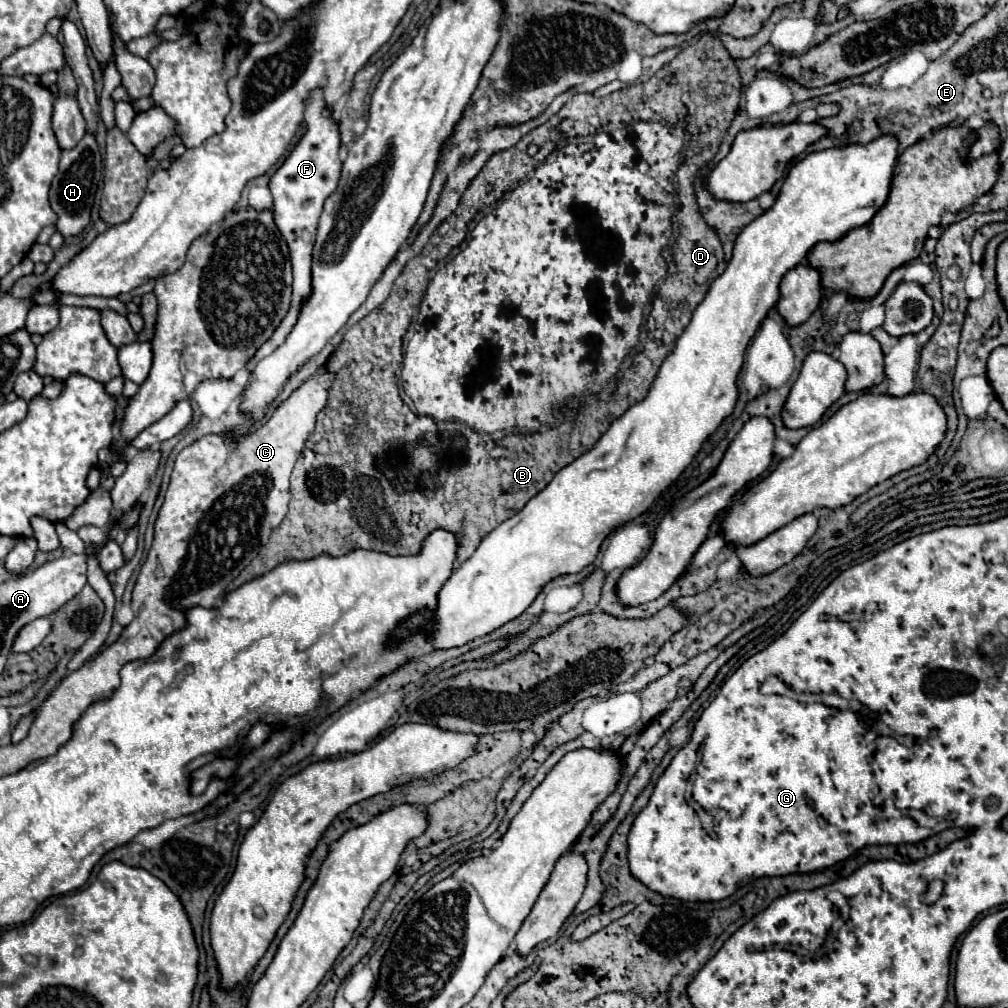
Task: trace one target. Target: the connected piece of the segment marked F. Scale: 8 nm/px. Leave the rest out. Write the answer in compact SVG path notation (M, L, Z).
M320 87L312 89L308 99L306 99L306 109L304 109L304 125L306 133L300 137L296 147L290 151L286 161L282 163L280 169L270 177L270 191L274 197L274 221L282 233L282 237L288 243L290 249L290 261L294 269L294 283L292 283L292 303L288 309L288 315L282 319L280 327L274 331L272 339L268 339L256 355L248 361L248 371L256 367L256 363L270 355L280 343L284 343L286 335L292 331L296 325L296 319L300 315L300 307L312 293L312 247L318 231L318 221L320 221L320 211L324 207L324 201L332 191L338 187L340 171L342 171L342 161L340 161L340 131L338 131L338 121L332 117L332 109L328 103L324 103L324 93Z

